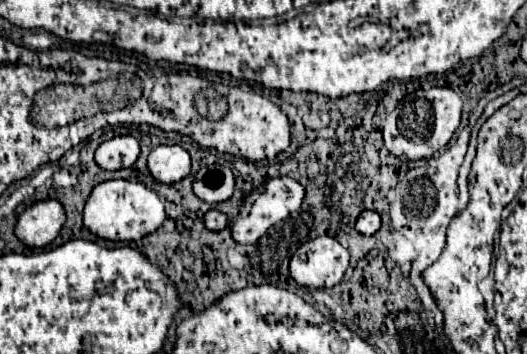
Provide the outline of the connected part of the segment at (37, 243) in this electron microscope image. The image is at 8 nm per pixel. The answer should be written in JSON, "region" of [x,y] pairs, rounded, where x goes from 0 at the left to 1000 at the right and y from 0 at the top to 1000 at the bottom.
{"region":[[[76,565],[57,576],[30,627],[30,667],[57,701],[91,695],[121,638],[125,605],[110,565]]]}

